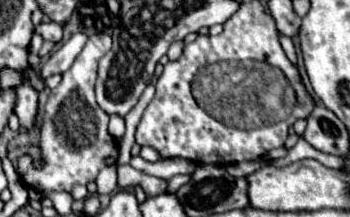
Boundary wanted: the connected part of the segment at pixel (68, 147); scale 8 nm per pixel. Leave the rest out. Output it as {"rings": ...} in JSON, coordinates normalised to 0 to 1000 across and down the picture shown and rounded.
{"rings":[[[311,161],[254,171],[209,309],[180,336],[174,382],[146,419],[117,567],[117,714],[129,760],[100,779],[83,714],[66,714],[49,751],[49,797],[77,853],[111,853],[134,880],[203,880],[209,853],[249,853],[300,760],[334,742],[334,659],[306,604],[311,530],[277,484],[266,419],[277,364],[277,290],[311,235],[311,217]]]}

